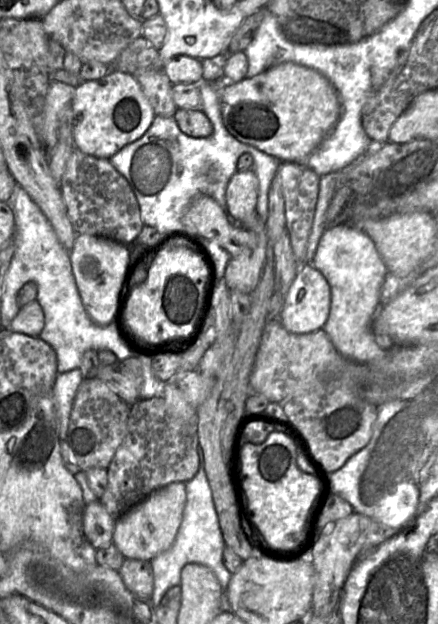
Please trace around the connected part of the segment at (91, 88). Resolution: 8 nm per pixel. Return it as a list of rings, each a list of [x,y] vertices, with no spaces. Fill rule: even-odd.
[[[111,69],[101,79],[82,82],[70,103],[75,148],[85,154],[110,159],[126,145],[142,137],[156,115],[133,74]]]

